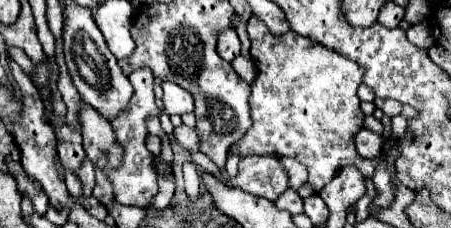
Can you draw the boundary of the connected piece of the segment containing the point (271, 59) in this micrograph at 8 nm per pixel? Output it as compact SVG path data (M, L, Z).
M258 16L250 18L248 36L252 42L252 62L256 66L250 94L254 124L246 136L236 142L240 154L228 156L228 178L238 176L238 160L242 156L280 154L298 158L308 168L308 182L316 190L322 190L334 178L336 170L348 164L356 164L366 180L372 180L379 158L366 160L354 146L354 136L362 130L364 122L356 94L364 78L364 68L336 54L336 50L292 30L284 36L274 36Z

